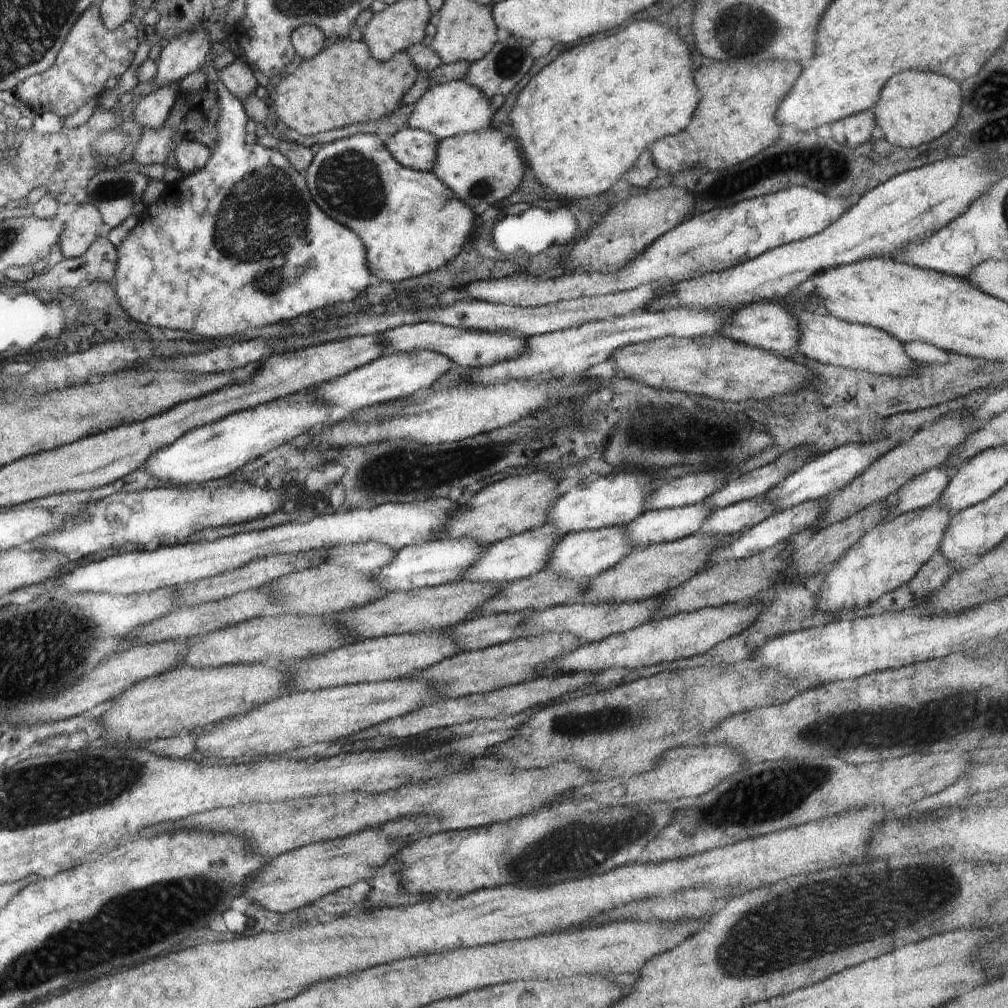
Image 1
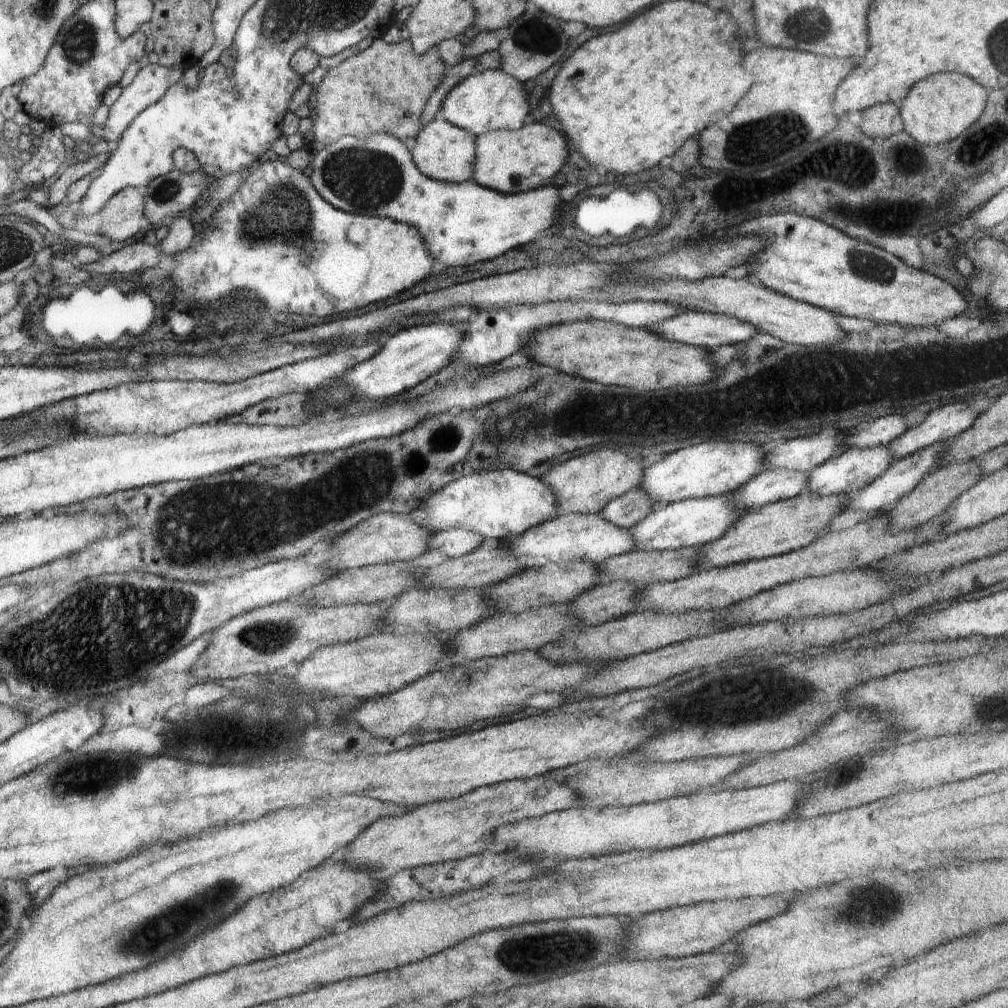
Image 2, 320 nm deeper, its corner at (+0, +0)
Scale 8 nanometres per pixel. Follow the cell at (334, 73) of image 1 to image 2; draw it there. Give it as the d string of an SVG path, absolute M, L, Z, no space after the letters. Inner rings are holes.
M374 39L370 48L344 60L336 68L325 68L326 76L313 90L311 99L311 139L316 147L332 144L342 136L367 138L384 132L403 143L415 139L423 128L422 110L445 74L445 66L436 47L425 54L414 54L410 39L388 44Z

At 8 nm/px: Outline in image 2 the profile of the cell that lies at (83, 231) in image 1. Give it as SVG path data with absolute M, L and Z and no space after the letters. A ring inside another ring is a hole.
M126 188L110 198L100 212L102 226L99 232L112 241L126 241L136 237L140 229L140 220L144 217L144 196L134 188Z

